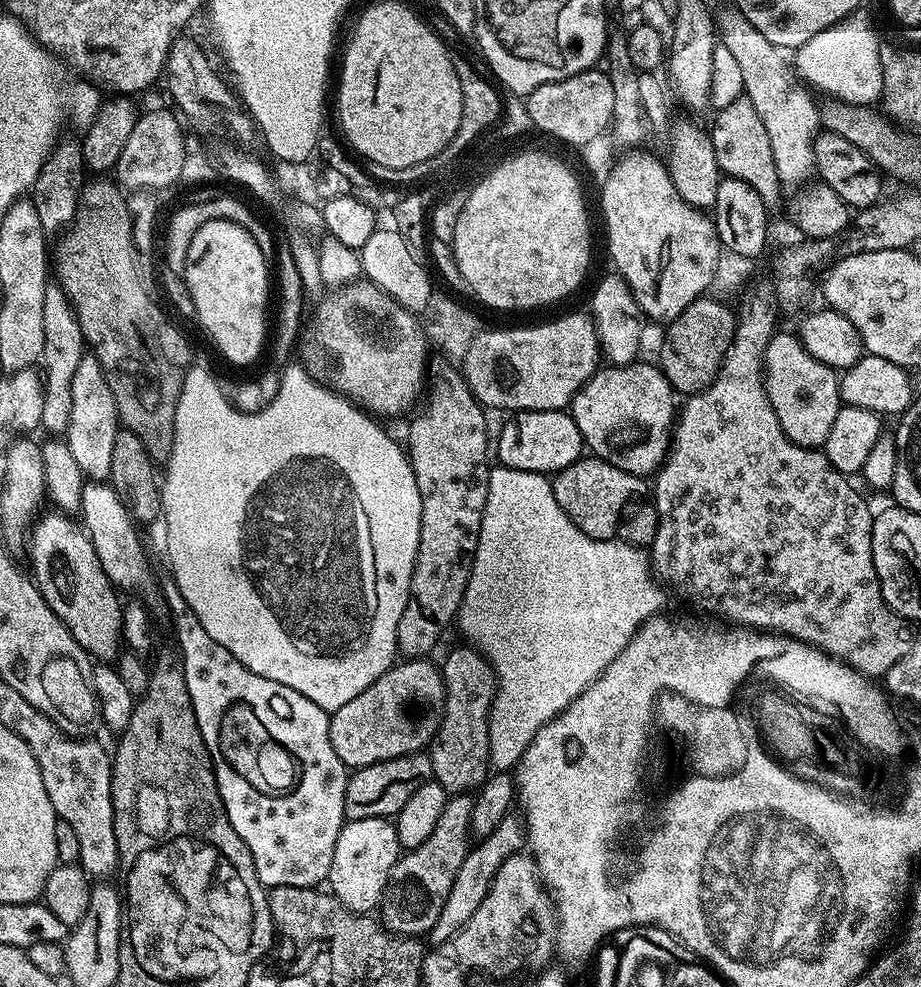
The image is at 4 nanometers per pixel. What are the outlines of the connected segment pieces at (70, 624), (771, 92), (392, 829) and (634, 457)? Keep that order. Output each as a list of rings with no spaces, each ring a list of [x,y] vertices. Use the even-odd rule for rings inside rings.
[[[52,510],[49,516],[41,515],[39,519],[31,525],[30,528],[30,546],[32,542],[32,568],[30,567],[31,575],[34,577],[36,586],[39,588],[42,598],[50,606],[50,610],[54,610],[54,614],[58,614],[58,618],[68,627],[70,634],[74,634],[74,638],[78,642],[78,646],[82,646],[89,657],[99,658],[104,662],[112,662],[119,657],[122,651],[122,637],[124,635],[124,609],[122,600],[119,600],[117,589],[110,582],[110,578],[106,574],[106,570],[102,570],[102,562],[98,562],[98,554],[94,554],[94,542],[90,542],[87,532],[75,519],[71,520],[71,515],[65,514],[60,510]]]
[[[735,6],[718,16],[718,40],[734,54],[742,69],[744,95],[754,102],[754,110],[758,110],[766,125],[781,185],[785,189],[802,187],[816,172],[816,141],[822,131],[822,112],[818,104],[816,108],[817,97],[794,67],[793,49],[770,42]]]
[[[379,816],[347,821],[338,834],[334,862],[327,878],[332,895],[356,912],[371,913],[383,901],[388,881],[392,878],[392,868],[401,855],[396,826],[391,819]]]
[[[640,363],[601,367],[576,391],[570,414],[591,455],[609,460],[618,470],[648,478],[668,454],[678,396],[655,363]]]

